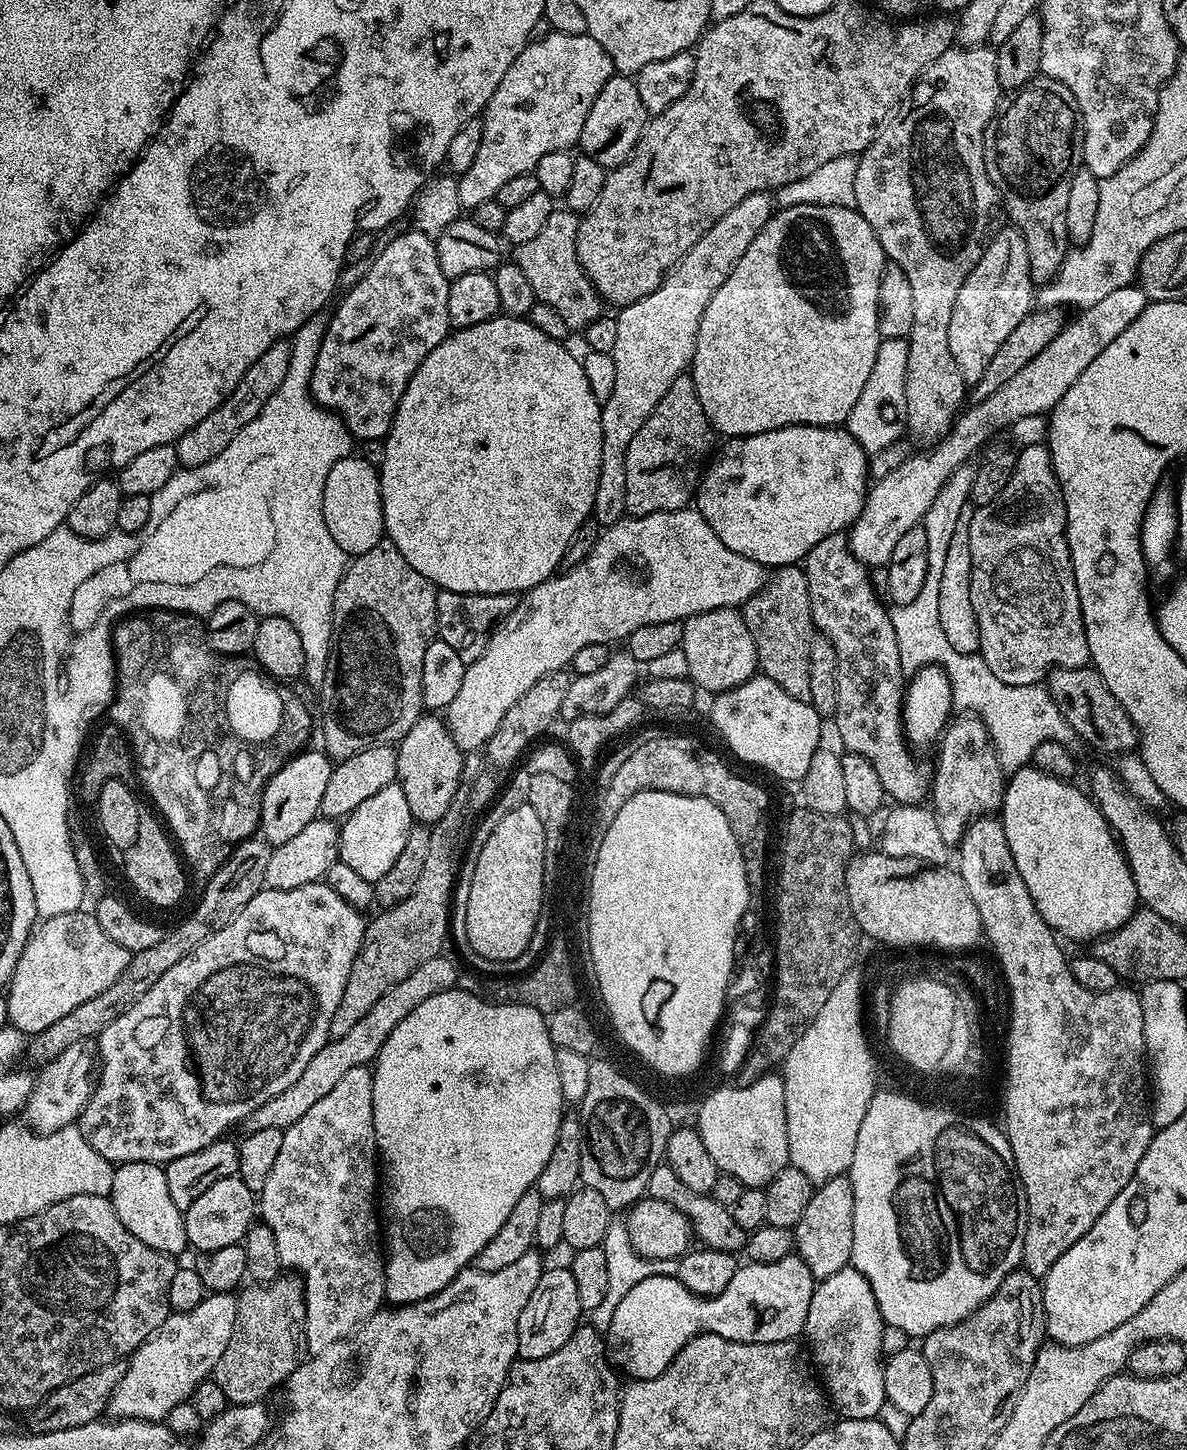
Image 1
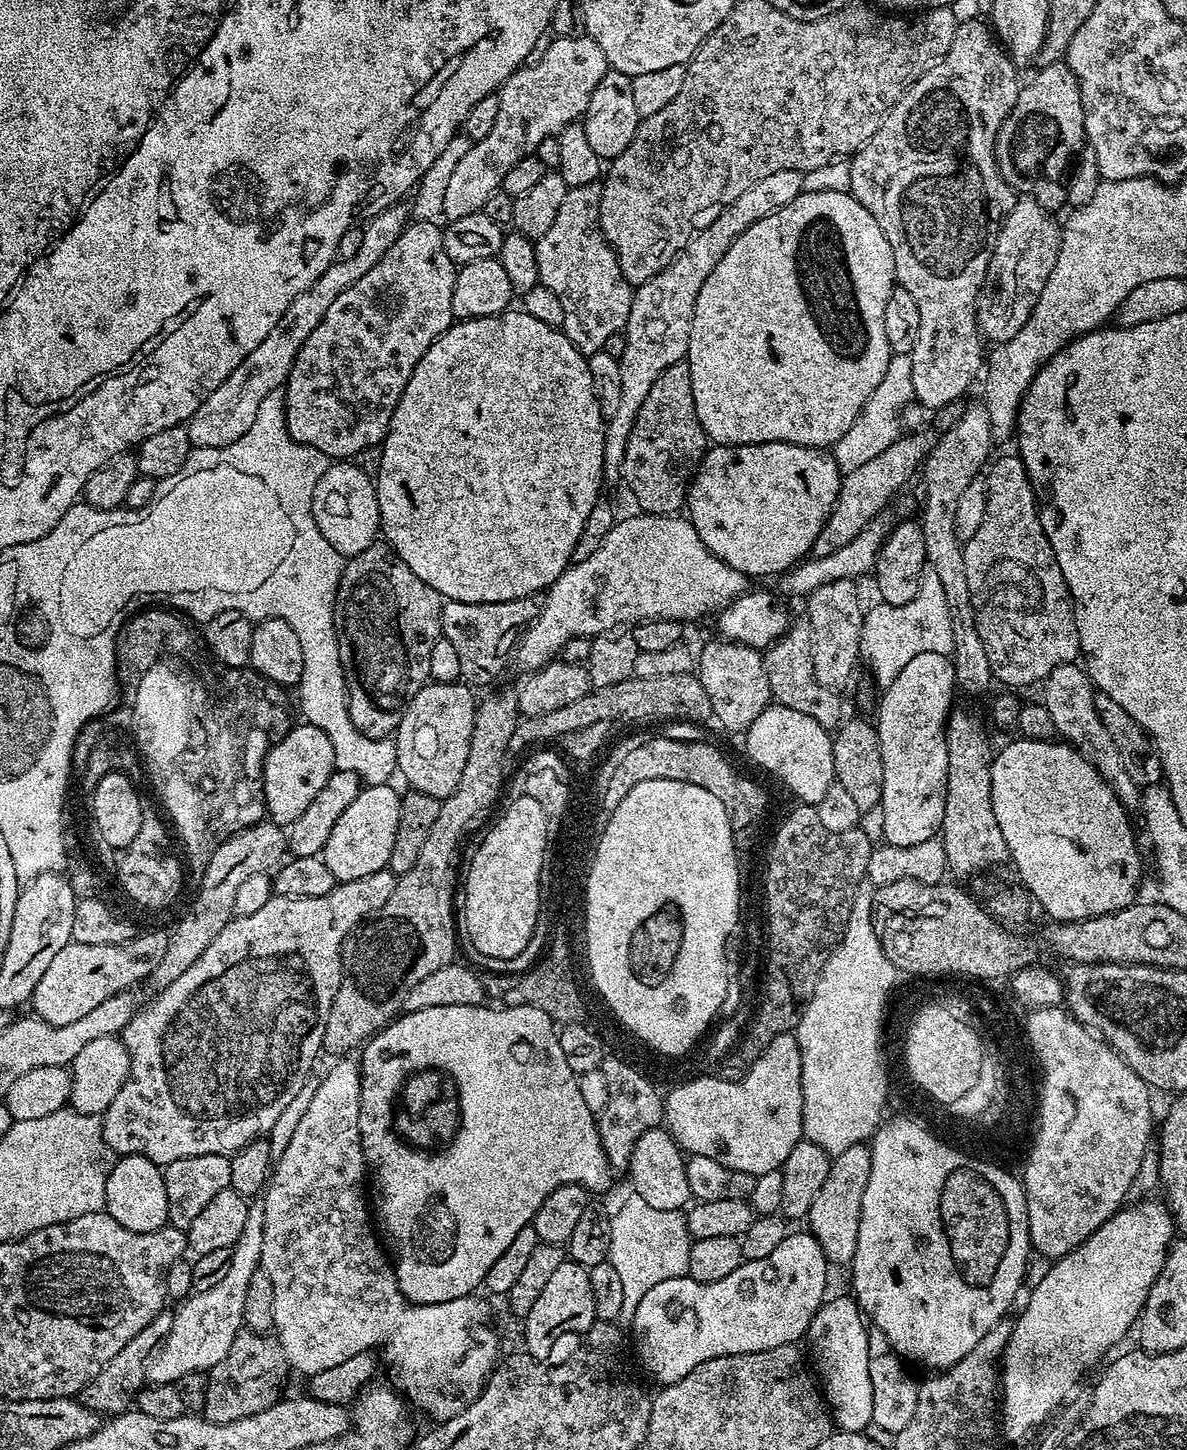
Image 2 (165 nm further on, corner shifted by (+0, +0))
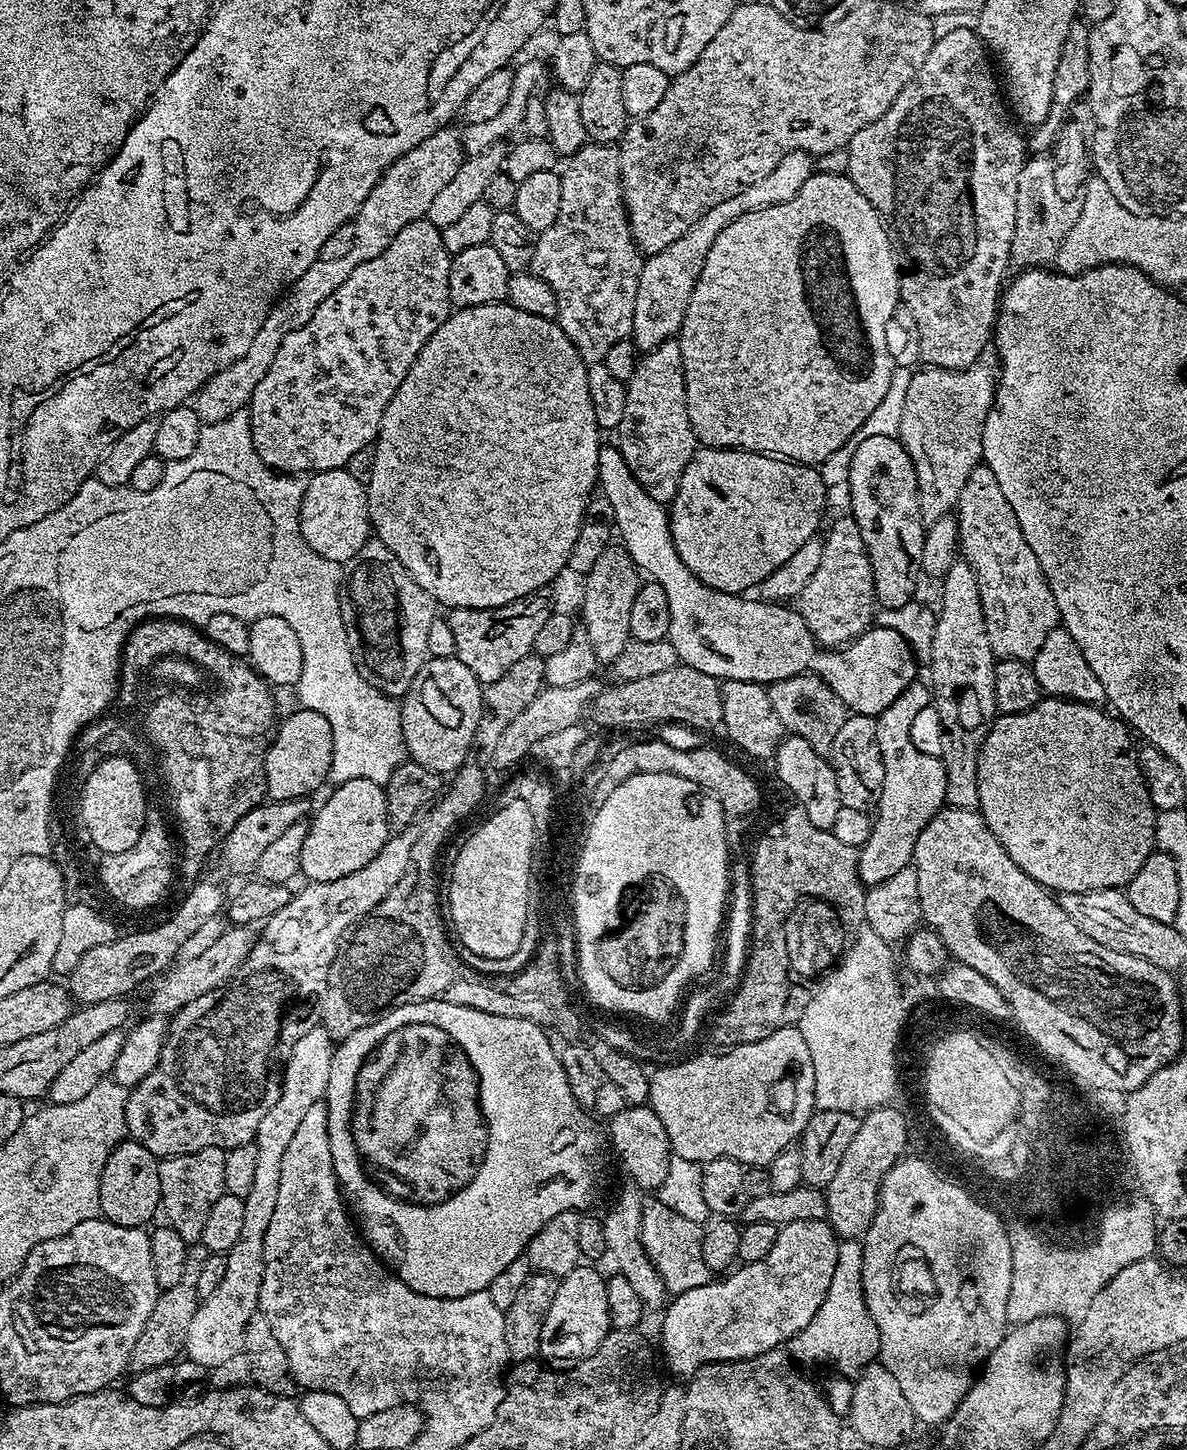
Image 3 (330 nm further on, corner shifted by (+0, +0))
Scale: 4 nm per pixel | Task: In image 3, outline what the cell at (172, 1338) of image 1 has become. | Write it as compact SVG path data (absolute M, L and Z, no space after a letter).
M323 1026L298 1038L292 1048L288 1065L284 1068L282 1094L256 1131L254 1143L260 1150L260 1157L254 1178L254 1190L250 1190L247 1200L244 1201L246 1226L242 1228L240 1241L227 1253L228 1269L222 1278L222 1286L218 1286L218 1290L214 1290L210 1298L201 1300L194 1322L190 1324L190 1334L184 1347L187 1359L201 1364L206 1369L215 1370L219 1364L224 1364L244 1352L244 1335L248 1323L261 1307L260 1291L264 1282L265 1266L264 1243L268 1227L274 1218L274 1210L278 1206L282 1158L286 1154L286 1146L290 1146L293 1141L298 1126L302 1126L302 1118L306 1116L306 1112L325 1099L330 1082L333 1051L332 1035Z

